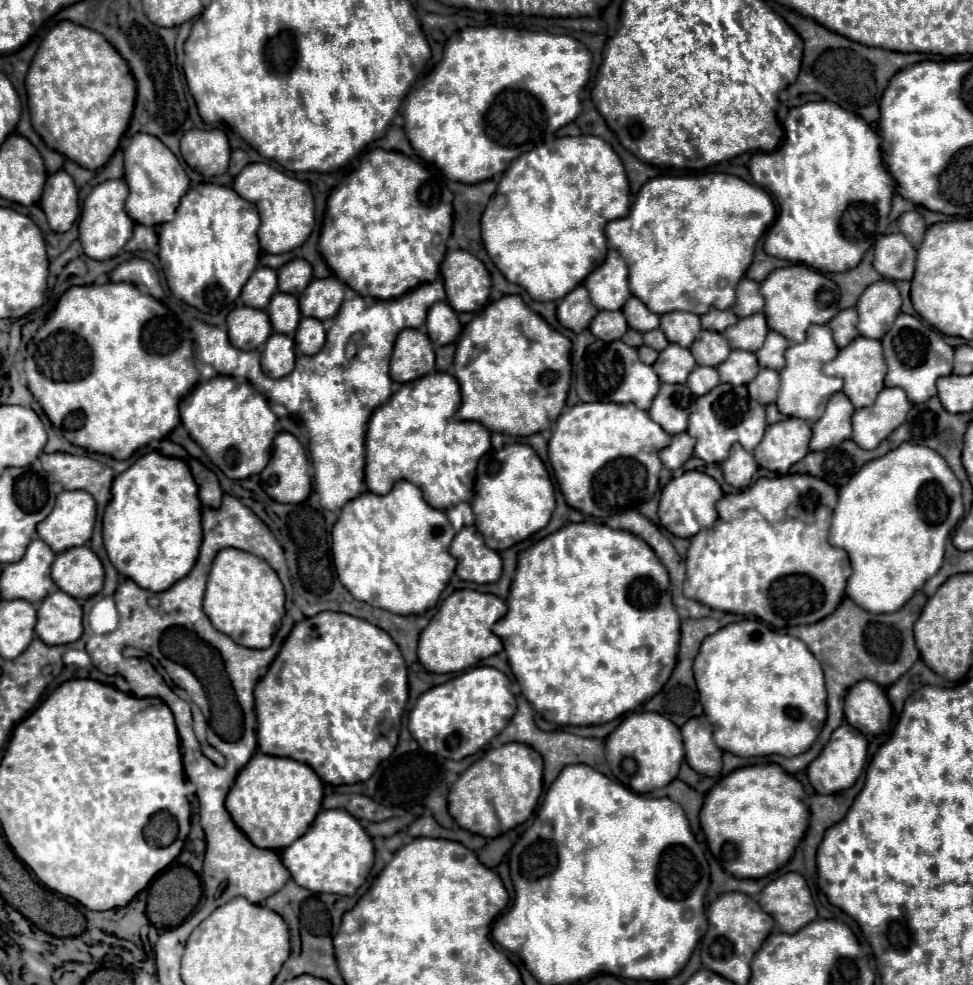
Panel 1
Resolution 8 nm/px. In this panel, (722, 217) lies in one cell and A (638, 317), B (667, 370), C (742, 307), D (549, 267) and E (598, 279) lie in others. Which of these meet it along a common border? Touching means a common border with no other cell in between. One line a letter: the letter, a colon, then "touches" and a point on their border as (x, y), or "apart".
A: touches (645, 305)
B: apart
C: touches (735, 292)
D: touches (617, 217)
E: touches (627, 270)

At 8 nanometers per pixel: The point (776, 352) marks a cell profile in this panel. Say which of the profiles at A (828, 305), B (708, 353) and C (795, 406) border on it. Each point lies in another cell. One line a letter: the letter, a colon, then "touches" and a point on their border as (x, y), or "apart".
A: touches (780, 334)
B: apart
C: touches (784, 357)

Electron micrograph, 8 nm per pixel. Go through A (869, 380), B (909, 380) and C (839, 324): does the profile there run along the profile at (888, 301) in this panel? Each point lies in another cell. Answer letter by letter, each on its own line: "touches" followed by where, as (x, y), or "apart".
A: touches (869, 337)
B: touches (891, 327)
C: touches (857, 321)

